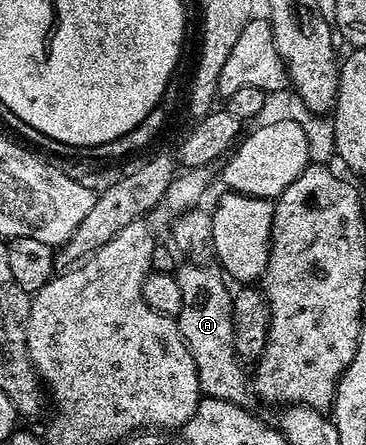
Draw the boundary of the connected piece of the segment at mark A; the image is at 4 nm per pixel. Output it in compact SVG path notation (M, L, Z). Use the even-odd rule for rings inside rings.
M181 263L174 273L178 290L182 290L182 310L178 317L180 333L190 350L190 358L194 358L201 393L207 398L218 398L222 402L251 409L254 384L249 373L248 376L244 373L240 365L243 364L241 357L236 354L236 326L232 322L233 293L230 288L228 292L229 281L225 273L209 264Z

